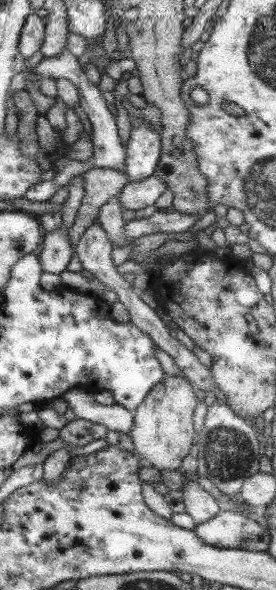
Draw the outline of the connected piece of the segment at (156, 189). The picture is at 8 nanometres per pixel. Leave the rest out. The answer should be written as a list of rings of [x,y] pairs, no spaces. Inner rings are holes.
[[[153,175],[145,180],[126,184],[119,194],[119,201],[125,210],[147,208],[153,206],[166,189],[165,182]]]

